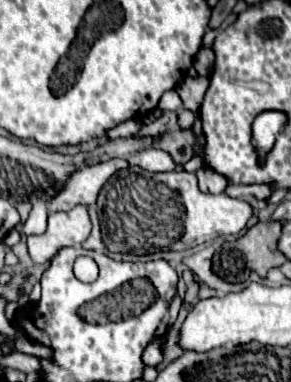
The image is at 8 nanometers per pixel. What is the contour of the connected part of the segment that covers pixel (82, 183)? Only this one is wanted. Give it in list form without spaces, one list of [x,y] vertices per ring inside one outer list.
[[[114,158],[114,160],[108,160],[108,162],[96,164],[96,166],[82,168],[80,172],[74,172],[70,176],[68,184],[64,186],[64,190],[56,198],[50,200],[52,210],[68,212],[78,204],[84,204],[84,206],[96,204],[96,198],[98,198],[102,186],[106,184],[106,180],[114,172],[124,170],[124,168],[128,168],[128,160]]]

